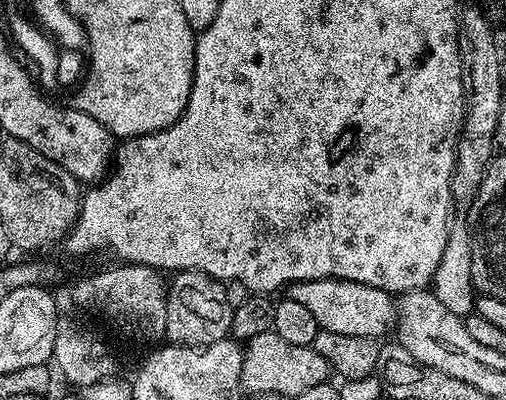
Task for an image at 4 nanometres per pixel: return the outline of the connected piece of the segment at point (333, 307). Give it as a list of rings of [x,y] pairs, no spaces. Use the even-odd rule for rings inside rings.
[[[311,279],[294,281],[287,289],[288,300],[300,303],[315,319],[318,329],[335,331],[335,335],[363,335],[364,337],[384,338],[385,332],[394,328],[397,319],[397,307],[394,294],[379,287],[367,287],[367,283],[340,281],[339,279]]]

